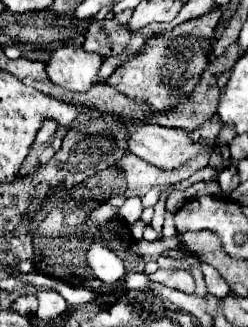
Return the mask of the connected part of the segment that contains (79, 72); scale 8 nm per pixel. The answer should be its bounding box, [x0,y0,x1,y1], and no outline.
[46,44,102,92]

